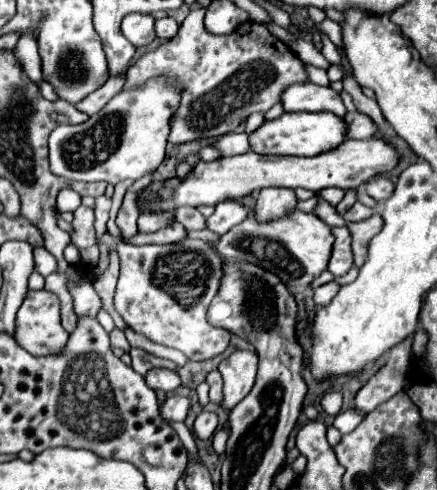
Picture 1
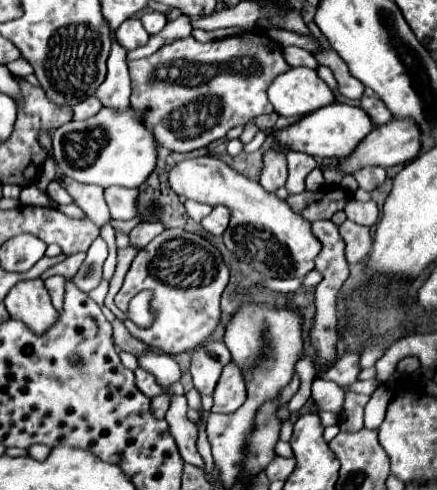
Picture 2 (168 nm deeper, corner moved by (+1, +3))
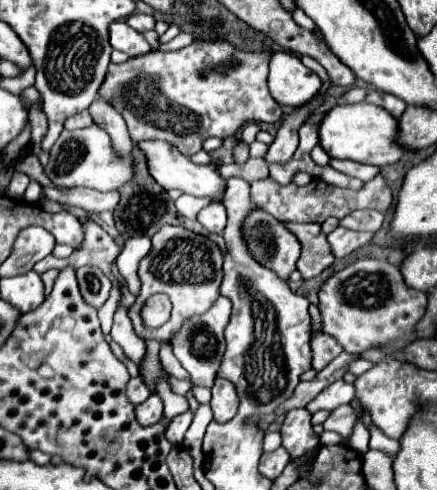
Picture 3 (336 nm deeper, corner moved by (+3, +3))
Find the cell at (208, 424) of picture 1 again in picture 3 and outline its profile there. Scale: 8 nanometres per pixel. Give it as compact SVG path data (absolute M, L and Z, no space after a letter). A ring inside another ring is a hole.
M185 411L185 413L177 415L177 417L173 417L173 419L169 421L167 429L165 429L167 441L173 443L173 445L181 445L181 443L183 443L183 435L185 435L187 427L191 425L191 421L193 421L193 413L191 413L191 411Z

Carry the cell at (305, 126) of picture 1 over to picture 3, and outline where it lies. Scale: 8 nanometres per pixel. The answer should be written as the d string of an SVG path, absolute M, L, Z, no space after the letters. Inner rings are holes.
M355 103L355 105L335 105L325 119L321 121L321 147L331 157L351 159L357 163L367 163L375 167L385 167L397 163L407 149L397 143L397 119L385 109L371 103Z

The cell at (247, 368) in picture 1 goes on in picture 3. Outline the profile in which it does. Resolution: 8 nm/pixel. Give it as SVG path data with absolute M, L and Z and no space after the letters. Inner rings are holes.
M217 379L213 389L211 389L211 411L213 411L213 421L217 423L227 423L235 417L237 413L237 393L229 381Z

